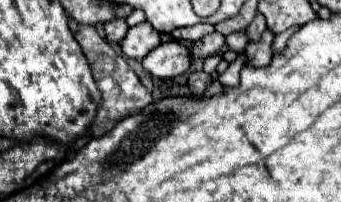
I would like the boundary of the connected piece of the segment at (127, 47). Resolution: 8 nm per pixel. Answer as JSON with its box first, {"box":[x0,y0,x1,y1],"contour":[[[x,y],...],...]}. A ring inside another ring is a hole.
{"box":[121,21,161,61],"contour":[[[145,21],[139,23],[135,27],[131,27],[125,35],[125,39],[121,41],[121,49],[127,57],[141,61],[149,51],[153,51],[157,45],[161,43],[159,33]]]}

